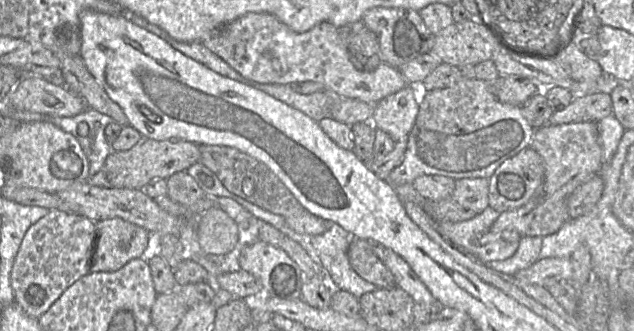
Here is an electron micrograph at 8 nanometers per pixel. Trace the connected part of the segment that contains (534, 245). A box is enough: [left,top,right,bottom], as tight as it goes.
[488,237,543,276]

